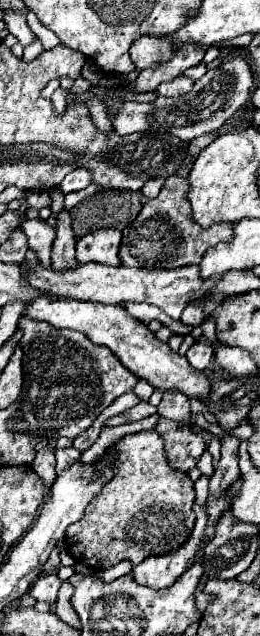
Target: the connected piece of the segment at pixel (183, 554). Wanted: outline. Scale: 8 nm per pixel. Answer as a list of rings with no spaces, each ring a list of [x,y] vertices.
[[[207,502],[205,504],[193,504],[193,512],[197,516],[195,526],[191,530],[191,536],[177,548],[167,554],[145,558],[141,564],[137,564],[131,574],[139,584],[147,584],[155,590],[163,586],[171,586],[173,578],[181,576],[189,562],[193,562],[197,550],[203,546],[203,534],[209,526],[209,514],[207,514]]]

